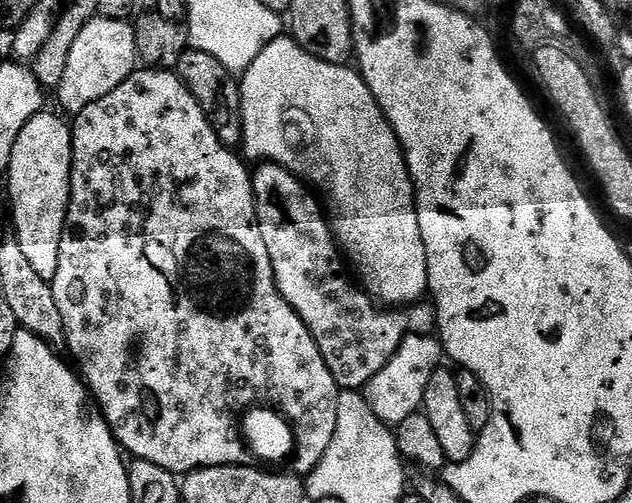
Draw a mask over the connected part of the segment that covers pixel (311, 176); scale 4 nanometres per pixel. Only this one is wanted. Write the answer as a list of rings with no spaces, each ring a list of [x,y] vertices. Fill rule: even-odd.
[[[280,36],[243,71],[239,91],[243,109],[242,157],[255,164],[276,162],[318,191],[340,251],[350,265],[355,265],[362,289],[376,302],[387,308],[402,308],[420,301],[428,293],[427,253],[417,220],[415,185],[401,144],[358,69],[329,64],[305,52],[294,38]]]

